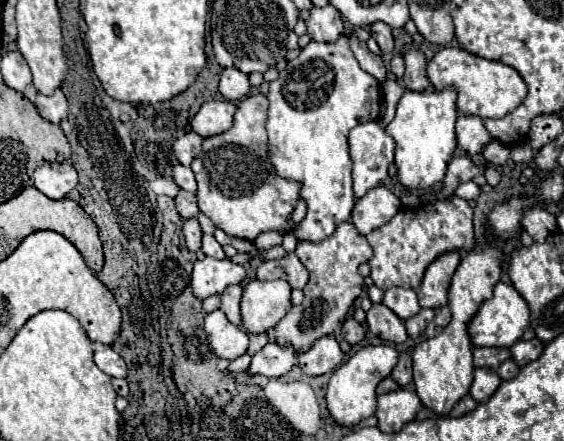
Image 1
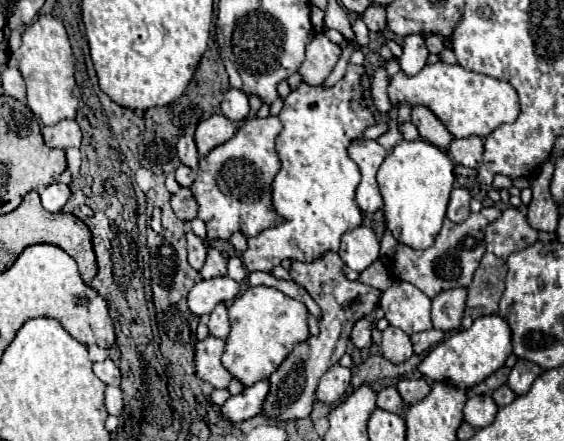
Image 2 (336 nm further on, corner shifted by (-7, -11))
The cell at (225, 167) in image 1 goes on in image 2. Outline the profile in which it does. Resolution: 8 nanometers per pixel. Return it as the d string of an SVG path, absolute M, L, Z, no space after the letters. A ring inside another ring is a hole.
M250 117L228 143L200 157L200 171L190 189L200 207L198 219L206 223L208 239L228 241L236 231L250 239L280 223L280 215L272 207L272 179L280 171L274 139L280 131L282 123L278 117Z

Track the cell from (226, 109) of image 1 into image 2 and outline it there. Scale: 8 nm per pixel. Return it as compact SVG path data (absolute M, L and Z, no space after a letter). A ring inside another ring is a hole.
M212 115L198 123L196 145L200 155L208 155L214 147L226 143L236 133L236 123L224 115Z

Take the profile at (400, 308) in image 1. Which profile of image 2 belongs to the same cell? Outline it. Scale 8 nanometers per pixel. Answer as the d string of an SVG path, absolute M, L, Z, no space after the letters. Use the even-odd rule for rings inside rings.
M394 281L394 285L382 293L380 307L388 323L402 329L406 335L432 329L430 299L412 283Z

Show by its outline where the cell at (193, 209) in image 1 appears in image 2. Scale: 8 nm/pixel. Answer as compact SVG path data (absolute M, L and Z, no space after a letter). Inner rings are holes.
M180 189L176 195L172 195L170 205L172 205L176 217L182 221L192 221L198 215L198 203L190 189Z

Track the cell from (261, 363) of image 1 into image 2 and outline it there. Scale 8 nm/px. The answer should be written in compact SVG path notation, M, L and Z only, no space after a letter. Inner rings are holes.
M260 379L252 387L244 387L242 393L230 397L222 405L222 413L232 421L232 423L242 423L244 419L250 419L262 411L264 399L270 391L268 379Z

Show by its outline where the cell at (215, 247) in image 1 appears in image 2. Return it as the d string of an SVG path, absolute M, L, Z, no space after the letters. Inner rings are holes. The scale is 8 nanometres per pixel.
M208 245L208 257L206 257L204 267L200 269L200 275L204 279L212 279L212 277L226 275L226 265L228 265L228 261L222 257L222 253L216 247Z

